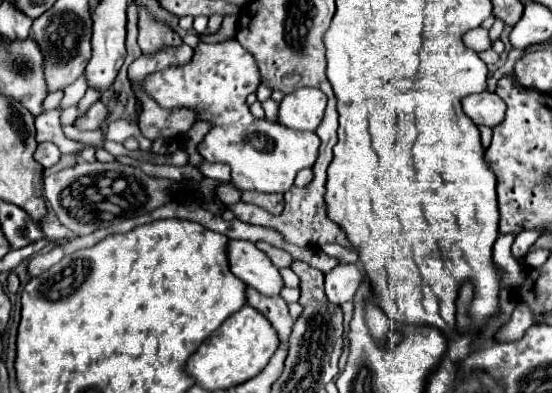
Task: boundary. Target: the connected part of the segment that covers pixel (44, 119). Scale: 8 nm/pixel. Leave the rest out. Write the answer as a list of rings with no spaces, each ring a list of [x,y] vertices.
[[[52,109],[52,111],[46,111],[42,113],[38,119],[36,119],[36,141],[38,143],[44,143],[44,141],[50,141],[50,143],[56,143],[60,147],[62,153],[72,153],[72,151],[78,151],[86,147],[93,147],[88,143],[72,141],[64,135],[62,131],[62,125],[60,125],[60,113],[62,109]]]

